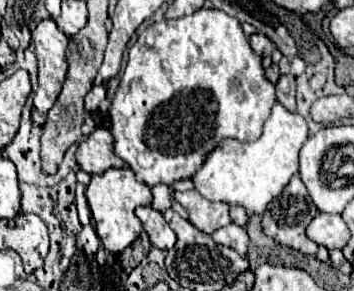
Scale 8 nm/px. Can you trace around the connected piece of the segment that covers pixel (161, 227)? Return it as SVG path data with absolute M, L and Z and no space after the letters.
M141 206L135 210L137 218L141 220L149 240L153 246L157 246L159 250L171 250L175 244L175 232L171 230L171 226L165 222L163 214L151 206Z

